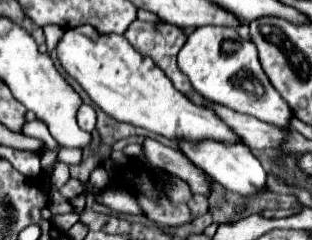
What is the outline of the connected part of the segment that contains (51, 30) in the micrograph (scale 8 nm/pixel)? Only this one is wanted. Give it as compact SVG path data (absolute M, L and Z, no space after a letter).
M46 25L43 27L43 31L46 37L47 54L50 55L56 48L56 41L59 41L64 35L65 28L58 25Z

